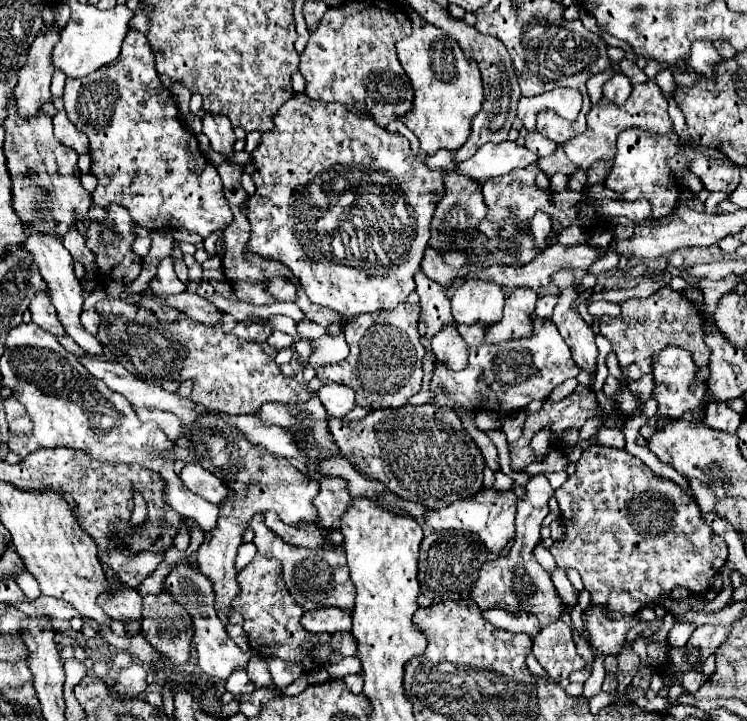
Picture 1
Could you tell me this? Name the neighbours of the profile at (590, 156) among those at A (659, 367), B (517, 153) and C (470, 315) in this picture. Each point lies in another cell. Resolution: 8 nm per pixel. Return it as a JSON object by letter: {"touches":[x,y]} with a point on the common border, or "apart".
{"A":"apart","B":"apart","C":"apart"}

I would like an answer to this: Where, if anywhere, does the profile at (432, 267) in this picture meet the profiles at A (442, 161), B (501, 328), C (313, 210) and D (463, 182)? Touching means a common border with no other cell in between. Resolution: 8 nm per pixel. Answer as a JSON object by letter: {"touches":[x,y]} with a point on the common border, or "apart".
{"A":"apart","B":"apart","C":{"touches":[422,258]},"D":{"touches":[449,252]}}

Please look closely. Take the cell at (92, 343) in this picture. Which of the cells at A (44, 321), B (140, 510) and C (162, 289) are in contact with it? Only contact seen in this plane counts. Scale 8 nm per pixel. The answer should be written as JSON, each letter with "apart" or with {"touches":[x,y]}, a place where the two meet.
{"A":{"touches":[56,311]},"B":"apart","C":"apart"}

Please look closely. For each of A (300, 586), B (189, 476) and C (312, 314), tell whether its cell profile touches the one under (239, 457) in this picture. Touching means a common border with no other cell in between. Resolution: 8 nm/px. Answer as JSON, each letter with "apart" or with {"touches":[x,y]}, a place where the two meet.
{"A":{"touches":[252,517]},"B":{"touches":[217,477]},"C":"apart"}

